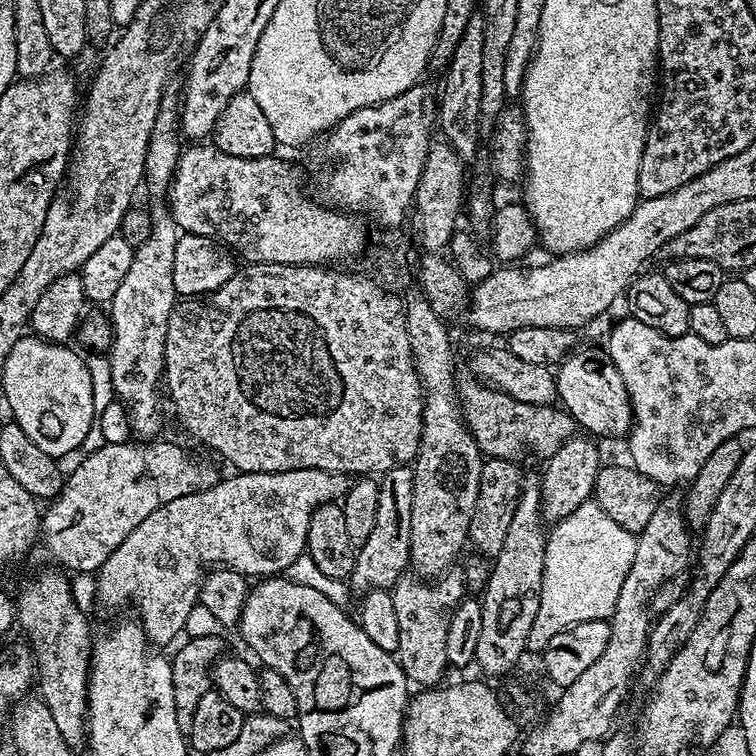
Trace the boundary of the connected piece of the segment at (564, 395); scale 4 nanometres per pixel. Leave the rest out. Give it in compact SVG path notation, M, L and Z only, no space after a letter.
M584 348L581 352L572 352L557 367L556 394L563 411L580 424L585 433L593 437L618 436L627 429L630 422L631 409L627 392L619 378L615 366L606 359L605 353L596 348Z

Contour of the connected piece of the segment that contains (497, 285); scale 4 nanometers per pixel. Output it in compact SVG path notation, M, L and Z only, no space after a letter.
M741 152L734 154L730 158L726 158L723 162L714 165L712 168L706 169L698 178L694 178L690 182L686 182L677 188L672 188L669 192L662 194L658 198L641 199L639 203L637 203L636 209L633 210L632 214L627 216L617 228L613 228L612 231L606 233L601 240L595 241L591 246L579 248L576 252L565 252L557 255L555 259L553 259L556 260L553 264L540 264L537 268L530 269L529 272L523 272L522 269L516 268L520 266L497 267L489 276L471 289L472 301L468 304L468 320L480 332L501 332L501 334L507 334L519 328L554 328L557 330L563 330L563 328L580 328L583 324L594 319L595 316L602 315L603 312L607 310L608 306L614 303L619 296L621 299L621 297L627 293L628 285L632 283L637 273L645 267L643 264L655 254L658 248L662 247L663 244L665 247L671 240L678 238L678 234L690 230L690 226L694 226L694 222L698 222L698 218L702 218L702 214L710 214L710 210L714 210L714 206L722 206L723 204L738 202L739 200L752 200L752 158L750 158L750 156L743 156Z

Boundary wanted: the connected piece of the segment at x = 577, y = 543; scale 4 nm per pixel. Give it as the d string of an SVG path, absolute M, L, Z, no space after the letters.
M594 502L579 504L561 520L555 521L544 542L544 573L540 605L538 614L530 626L527 647L531 651L533 648L536 654L540 654L548 647L550 638L562 634L562 630L566 630L569 626L591 620L608 620L616 608L622 584L630 574L636 543L637 537L633 533L628 532L618 522L614 522L614 518L606 515Z

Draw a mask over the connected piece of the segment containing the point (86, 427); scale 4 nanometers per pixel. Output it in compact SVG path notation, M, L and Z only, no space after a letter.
M28 334L8 352L8 365L4 368L4 400L12 411L11 419L18 425L46 455L53 458L70 454L70 450L81 447L83 439L91 430L97 414L94 410L94 395L91 389L90 371L85 357L76 353L72 346L49 343L35 335Z

